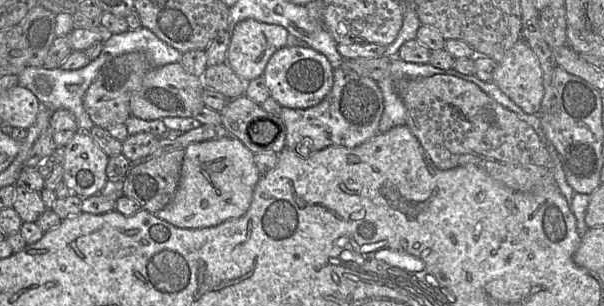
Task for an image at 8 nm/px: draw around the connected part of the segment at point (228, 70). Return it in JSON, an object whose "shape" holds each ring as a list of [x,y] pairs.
{"shape":[[[227,63],[208,66],[202,79],[205,88],[217,91],[228,99],[245,95],[246,83]]]}

